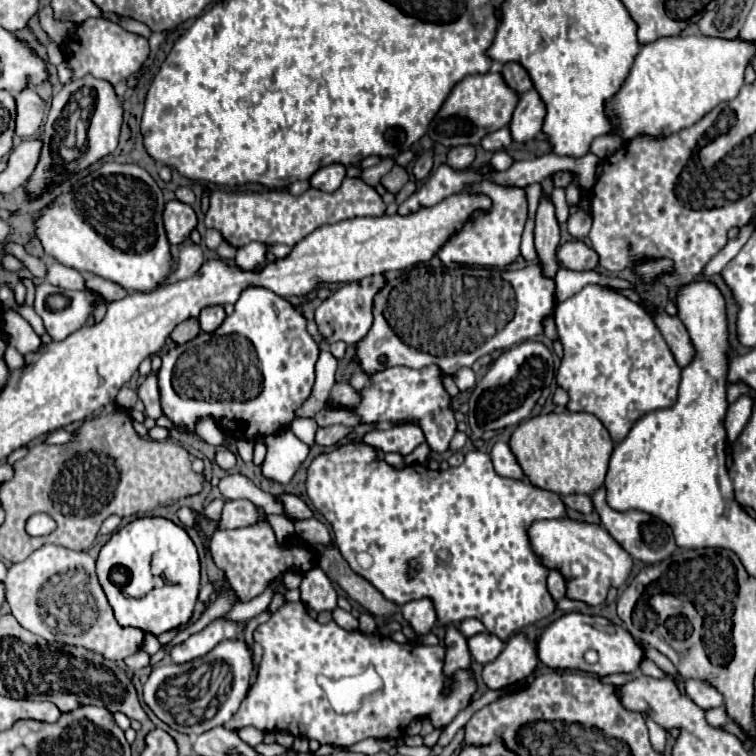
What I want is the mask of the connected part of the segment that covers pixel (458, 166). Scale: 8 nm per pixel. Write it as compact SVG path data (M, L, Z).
M455 146L447 154L447 164L453 170L465 170L475 160L475 146Z

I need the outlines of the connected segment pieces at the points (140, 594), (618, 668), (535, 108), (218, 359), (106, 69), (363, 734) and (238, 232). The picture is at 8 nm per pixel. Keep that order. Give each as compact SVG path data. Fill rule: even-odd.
M137 518L111 536L97 558L97 576L107 594L107 600L121 626L135 626L149 634L163 634L167 630L185 626L199 594L199 556L189 534L167 518Z
M581 612L563 614L557 622L547 626L537 640L537 654L539 654L539 660L549 668L583 670L583 672L591 672L597 676L633 674L641 668L641 662L647 658L645 646L639 640L635 640L629 634L629 630L609 622L607 618L581 614ZM589 650L595 650L599 656L599 660L595 664L589 664L585 660L585 654Z
M529 90L527 94L521 94L513 118L509 122L511 138L515 142L529 142L531 138L535 138L541 132L543 116L545 116L545 104L541 102L537 92Z
M247 288L241 298L237 300L235 304L235 312L231 316L225 318L225 322L219 326L219 330L211 332L211 334L205 334L201 332L197 338L193 338L191 342L187 344L181 344L169 352L163 354L163 366L161 370L157 372L157 378L159 378L159 394L161 394L161 410L163 414L173 422L173 428L177 432L189 432L189 434L195 434L195 428L201 420L215 420L227 436L235 438L235 440L253 440L253 438L259 438L259 436L269 436L269 434L277 434L281 428L287 428L291 426L291 422L295 420L295 412L297 408L301 408L301 404L311 396L311 390L313 390L313 382L315 382L315 362L317 362L317 356L319 356L319 346L315 344L315 340L311 338L311 334L307 332L307 322L305 322L305 316L291 304L287 302L285 298L277 296L275 292L267 290L267 288ZM241 342L245 344L251 344L253 352L241 352Z
M89 18L81 26L77 26L75 34L65 42L65 54L75 72L73 78L83 78L89 72L97 78L105 78L111 84L117 84L143 66L149 56L149 42L147 38L131 34L111 20Z
M287 602L283 604L277 612L271 614L269 622L259 624L257 630L253 632L255 642L263 648L263 658L259 664L259 672L257 672L257 680L255 684L249 688L245 700L241 702L237 714L231 718L231 722L225 724L227 730L239 730L243 726L253 726L257 730L265 730L265 732L279 732L285 730L293 736L307 736L309 740L317 740L321 744L335 744L335 746L343 746L349 748L365 738L375 738L375 740L397 740L405 734L407 726L411 720L415 718L429 718L433 722L435 728L439 726L447 726L469 702L471 702L471 694L475 692L475 678L473 672L457 672L455 674L455 684L453 684L453 694L451 696L443 696L443 658L445 658L445 648L443 646L423 646L419 642L407 642L407 644L397 644L391 638L379 636L379 634L361 634L359 630L347 632L343 628L339 628L333 620L327 624L319 624L317 620L313 620L307 614L307 608L303 602Z
M345 178L341 188L333 194L309 188L301 196L293 196L289 190L263 190L263 192L225 192L213 190L211 206L205 214L205 226L215 228L231 246L245 246L253 240L263 244L287 244L295 246L307 234L323 224L335 224L355 216L383 216L385 202L375 188L367 186L361 178ZM217 200L231 200L217 212Z

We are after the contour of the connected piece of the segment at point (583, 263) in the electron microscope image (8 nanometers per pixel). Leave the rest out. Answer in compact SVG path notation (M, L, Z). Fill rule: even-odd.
M573 240L573 242L559 246L557 258L561 266L567 270L593 270L599 260L597 252L581 240Z

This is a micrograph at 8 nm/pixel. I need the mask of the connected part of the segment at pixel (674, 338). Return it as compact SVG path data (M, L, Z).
M641 300L641 306L645 308L645 312L653 318L655 326L661 330L663 338L667 340L677 364L683 368L687 366L691 360L693 360L693 346L691 346L691 340L689 340L689 334L685 330L685 326L681 324L681 320L677 316L671 316L665 312L663 306L657 306L653 304L651 300Z

